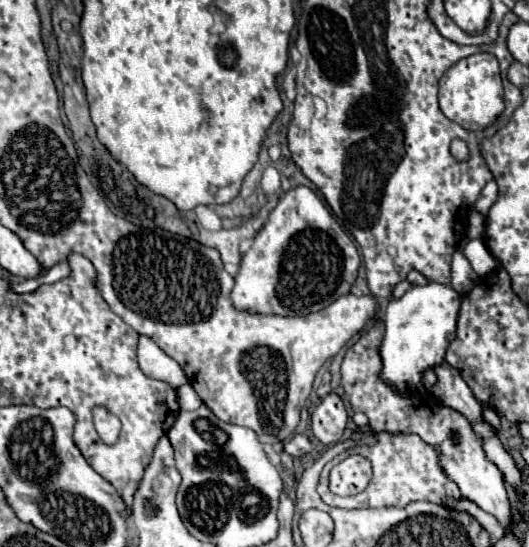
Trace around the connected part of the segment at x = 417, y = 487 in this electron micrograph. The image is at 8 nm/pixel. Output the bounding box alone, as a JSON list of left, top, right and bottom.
[317,429,461,509]

